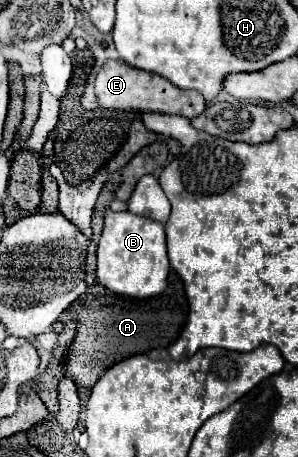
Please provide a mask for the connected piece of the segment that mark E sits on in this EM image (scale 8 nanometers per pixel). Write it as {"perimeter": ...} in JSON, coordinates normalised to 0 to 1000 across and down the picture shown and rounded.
{"perimeter":[[[356,131],[342,153],[315,175],[322,223],[342,236],[396,236],[396,241],[450,241],[450,245],[550,245],[550,249],[604,249],[624,258],[658,258],[685,245],[691,228],[671,201],[631,201],[564,184],[544,166],[510,158],[483,158],[470,149],[443,149],[409,131]]]}

